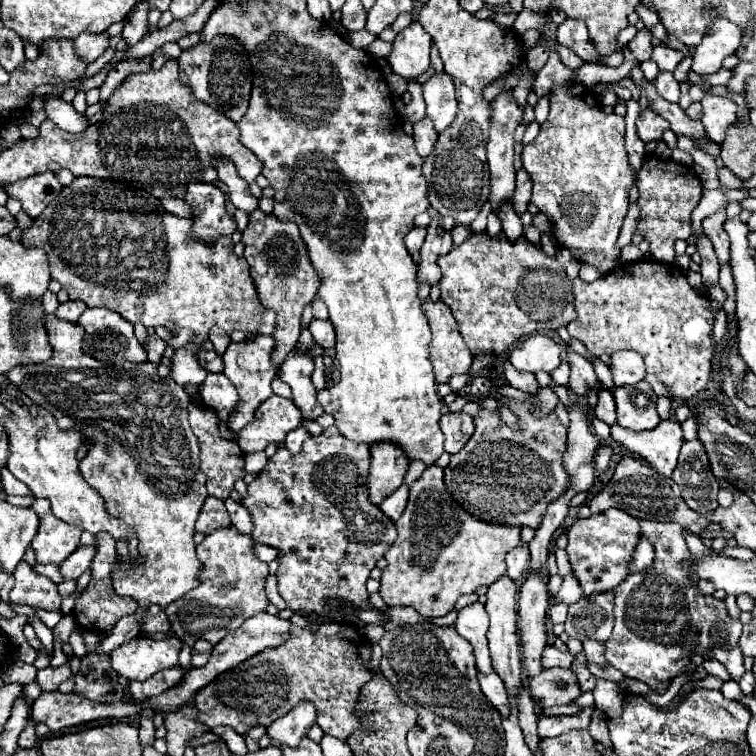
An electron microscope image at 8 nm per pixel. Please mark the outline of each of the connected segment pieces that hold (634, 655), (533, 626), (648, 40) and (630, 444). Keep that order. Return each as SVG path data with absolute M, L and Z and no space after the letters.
M641 519L639 525L641 525L641 537L651 541L651 545L655 547L657 565L653 565L649 571L629 575L615 589L615 629L607 641L605 659L615 669L619 669L625 677L645 681L657 693L663 693L675 675L689 673L685 667L691 661L693 651L703 655L705 649L711 649L707 659L721 661L725 665L725 669L729 671L731 679L737 681L745 673L743 653L737 645L737 641L741 637L741 621L727 617L727 607L723 601L717 601L713 595L709 595L709 599L707 599L699 589L693 589L689 577L681 571L681 559L685 559L685 555L691 555L685 545L683 527L679 523L671 523L671 521L661 523L661 521L649 521L649 519Z
M539 573L525 577L519 589L519 635L523 649L523 665L529 677L541 673L541 653L547 645L545 613L549 607L549 595L545 579Z
M643 29L627 45L637 61L647 61L651 57L651 49L653 49L653 35L647 29Z
M669 419L661 421L651 431L633 431L621 425L611 425L611 437L633 455L647 461L663 477L672 476L684 443L681 425Z

